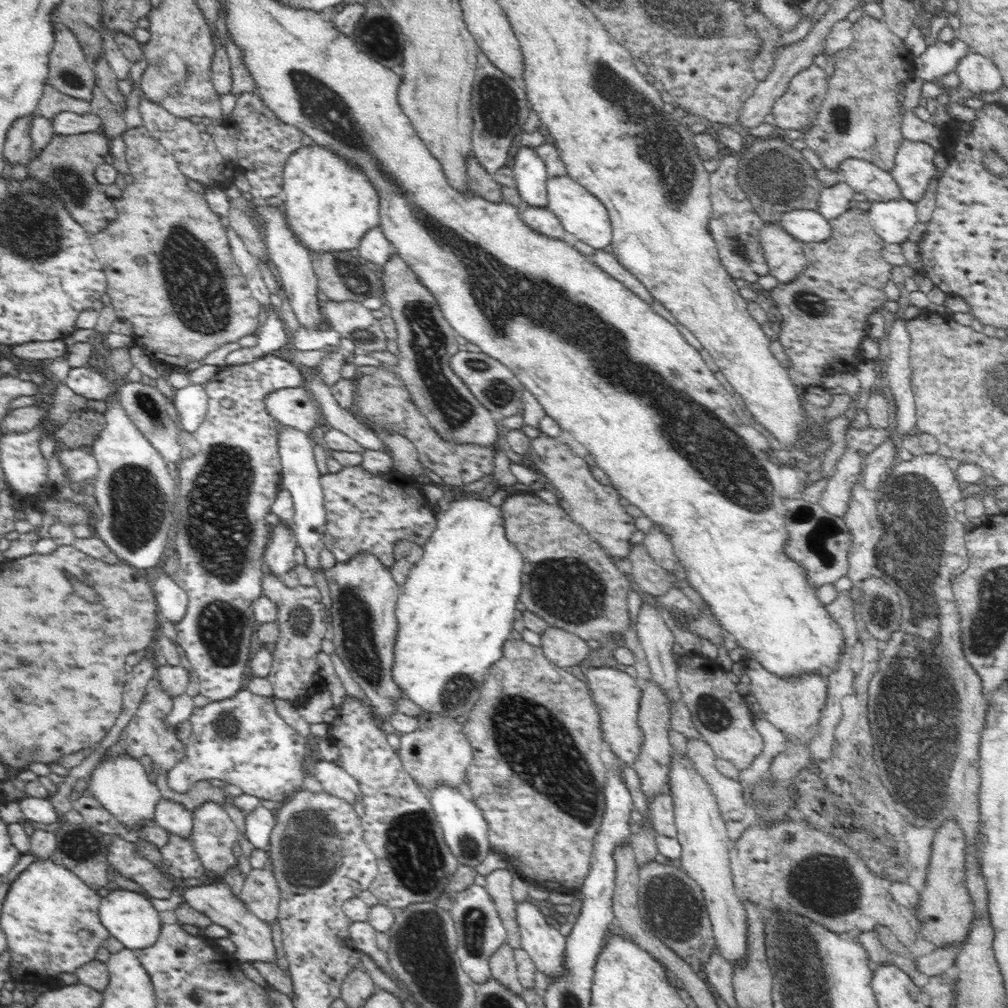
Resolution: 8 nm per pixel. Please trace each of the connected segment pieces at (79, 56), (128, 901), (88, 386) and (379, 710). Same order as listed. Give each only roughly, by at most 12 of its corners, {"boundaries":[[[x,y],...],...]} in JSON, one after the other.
{"boundaries":[[[54,21],[47,82],[90,102],[93,63],[79,40]],[[144,895],[103,896],[100,922],[125,948],[154,946],[163,923]],[[80,366],[64,383],[86,399],[105,401],[115,392],[107,374]],[[376,556],[322,571],[335,654],[380,726],[392,676],[401,596]]]}

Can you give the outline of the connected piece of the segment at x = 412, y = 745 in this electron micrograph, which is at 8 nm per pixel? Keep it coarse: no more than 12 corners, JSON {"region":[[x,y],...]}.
{"region":[[423,712],[398,756],[422,789],[467,783],[472,745],[455,718]]}

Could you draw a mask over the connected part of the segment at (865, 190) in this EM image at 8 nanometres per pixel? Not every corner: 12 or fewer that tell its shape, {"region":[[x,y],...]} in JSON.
{"region":[[850,157],[838,171],[870,202],[902,199],[889,170]]}

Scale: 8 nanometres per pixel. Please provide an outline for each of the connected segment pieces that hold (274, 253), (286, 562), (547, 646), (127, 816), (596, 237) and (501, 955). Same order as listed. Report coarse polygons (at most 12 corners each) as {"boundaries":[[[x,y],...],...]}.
{"boundaries":[[[282,204],[254,209],[300,326],[323,328],[311,251]],[[289,524],[270,527],[263,562],[272,575],[295,566],[297,537]],[[548,625],[540,638],[546,658],[563,669],[592,653],[586,640]],[[140,759],[100,761],[86,789],[130,830],[163,798]],[[570,176],[547,180],[547,208],[564,230],[609,249],[606,207]],[[506,942],[490,958],[492,977],[520,997],[514,948]]]}

